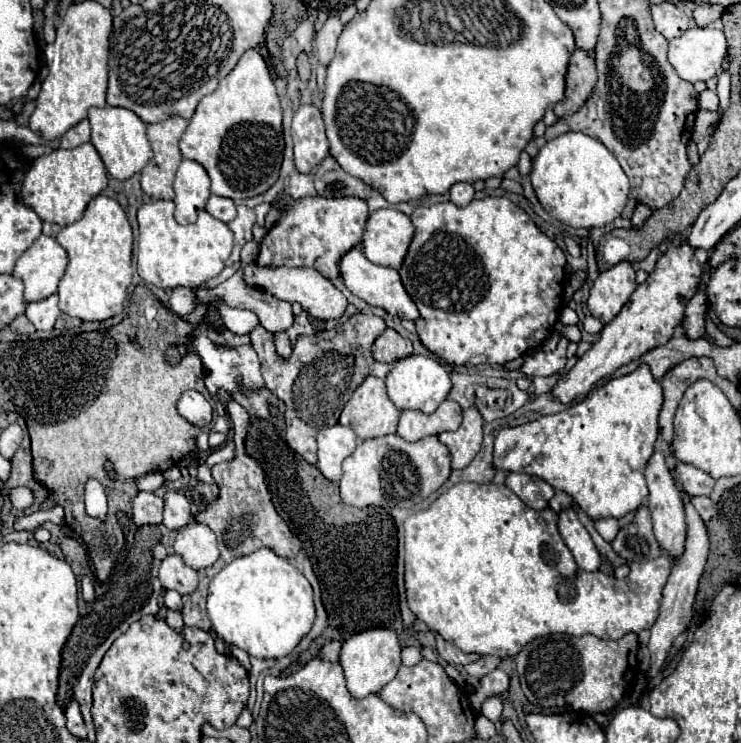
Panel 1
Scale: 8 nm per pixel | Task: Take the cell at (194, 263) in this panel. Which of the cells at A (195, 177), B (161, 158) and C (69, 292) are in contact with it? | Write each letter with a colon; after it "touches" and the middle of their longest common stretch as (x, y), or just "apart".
A: touches (179, 222)
B: touches (160, 199)
C: touches (133, 255)

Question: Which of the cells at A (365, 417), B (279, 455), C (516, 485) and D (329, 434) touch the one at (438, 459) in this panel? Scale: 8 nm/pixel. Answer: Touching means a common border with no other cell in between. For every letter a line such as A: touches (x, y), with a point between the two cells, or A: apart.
A: touches (377, 436)
B: touches (357, 506)
C: apart
D: touches (344, 459)

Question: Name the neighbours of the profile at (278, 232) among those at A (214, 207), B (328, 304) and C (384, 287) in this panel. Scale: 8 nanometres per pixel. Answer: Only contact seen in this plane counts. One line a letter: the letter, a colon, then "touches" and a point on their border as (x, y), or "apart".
A: apart
B: touches (295, 266)
C: touches (341, 256)

